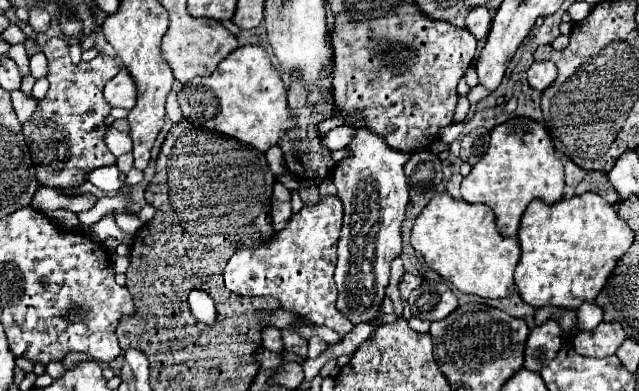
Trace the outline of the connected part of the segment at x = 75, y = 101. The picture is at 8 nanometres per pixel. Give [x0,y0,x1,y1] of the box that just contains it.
[24,38,120,188]

